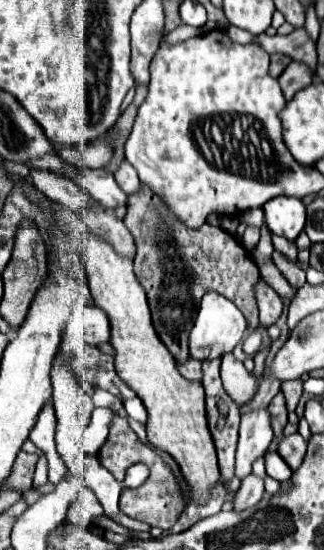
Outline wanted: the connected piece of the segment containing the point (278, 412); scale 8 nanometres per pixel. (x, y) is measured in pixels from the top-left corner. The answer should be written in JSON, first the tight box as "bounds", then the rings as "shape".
{"bounds":[269,393,287,439],"shape":[[[277,393],[273,397],[273,401],[269,403],[269,409],[271,409],[271,415],[273,415],[273,433],[275,433],[275,439],[279,439],[283,427],[287,425],[287,407],[285,407],[283,393]]]}

